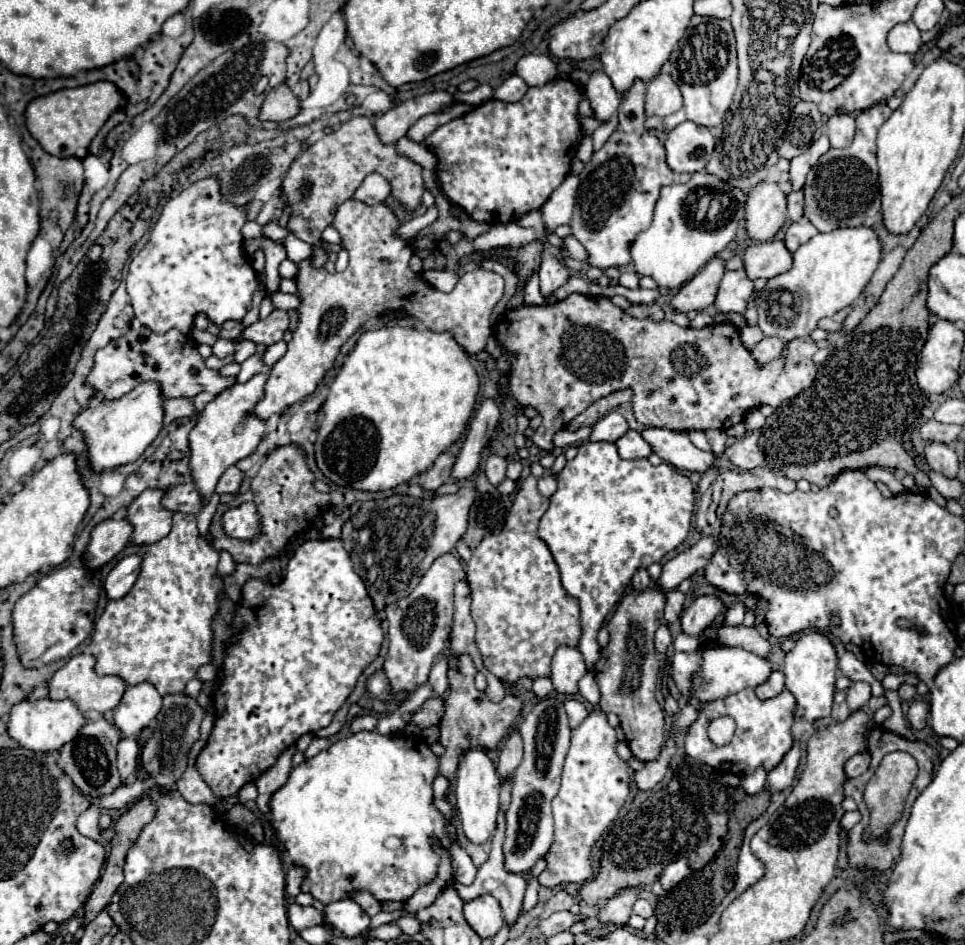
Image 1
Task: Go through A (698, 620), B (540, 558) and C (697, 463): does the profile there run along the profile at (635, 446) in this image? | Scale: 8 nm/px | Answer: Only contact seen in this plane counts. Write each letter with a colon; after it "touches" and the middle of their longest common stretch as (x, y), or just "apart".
A: apart
B: apart
C: touches (648, 442)

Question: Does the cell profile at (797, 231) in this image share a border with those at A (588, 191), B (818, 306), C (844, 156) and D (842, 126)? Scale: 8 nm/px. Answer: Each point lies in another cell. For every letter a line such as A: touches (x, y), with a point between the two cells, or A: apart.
A: apart
B: touches (805, 242)
C: touches (812, 224)
D: apart

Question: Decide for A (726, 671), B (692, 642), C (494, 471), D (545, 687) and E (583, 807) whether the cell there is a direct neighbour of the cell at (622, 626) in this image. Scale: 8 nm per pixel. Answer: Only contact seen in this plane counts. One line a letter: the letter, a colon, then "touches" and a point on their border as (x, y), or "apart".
A: apart
B: apart
C: apart
D: apart
E: touches (603, 710)

